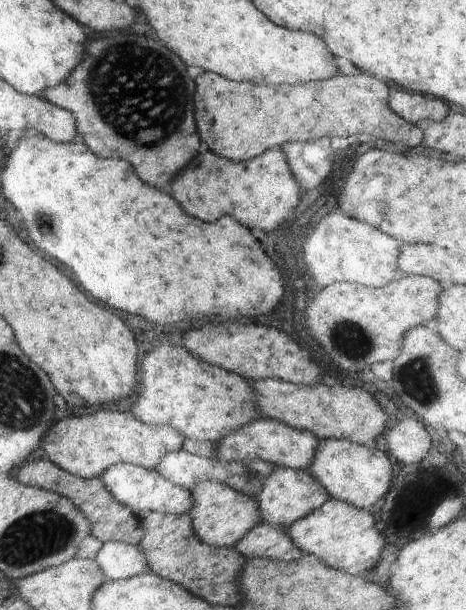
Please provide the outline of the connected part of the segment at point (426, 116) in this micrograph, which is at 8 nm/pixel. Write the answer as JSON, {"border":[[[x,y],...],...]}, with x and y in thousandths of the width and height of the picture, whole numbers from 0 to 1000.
{"border":[[[837,149],[833,175],[880,202],[914,197],[948,198],[966,182],[961,172],[948,169],[944,162],[876,149]]]}

